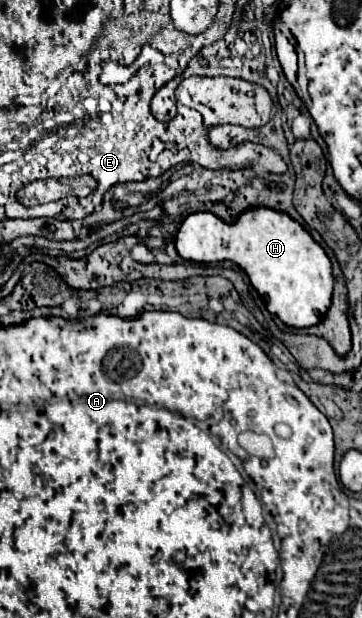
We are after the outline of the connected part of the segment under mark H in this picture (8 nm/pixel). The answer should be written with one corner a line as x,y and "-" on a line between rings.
258,207
244,211
236,223
224,223
214,213
192,213
176,235
176,251
194,263
234,261
262,297
266,309
288,327
312,327
322,321
332,301
332,265
310,233
286,213

